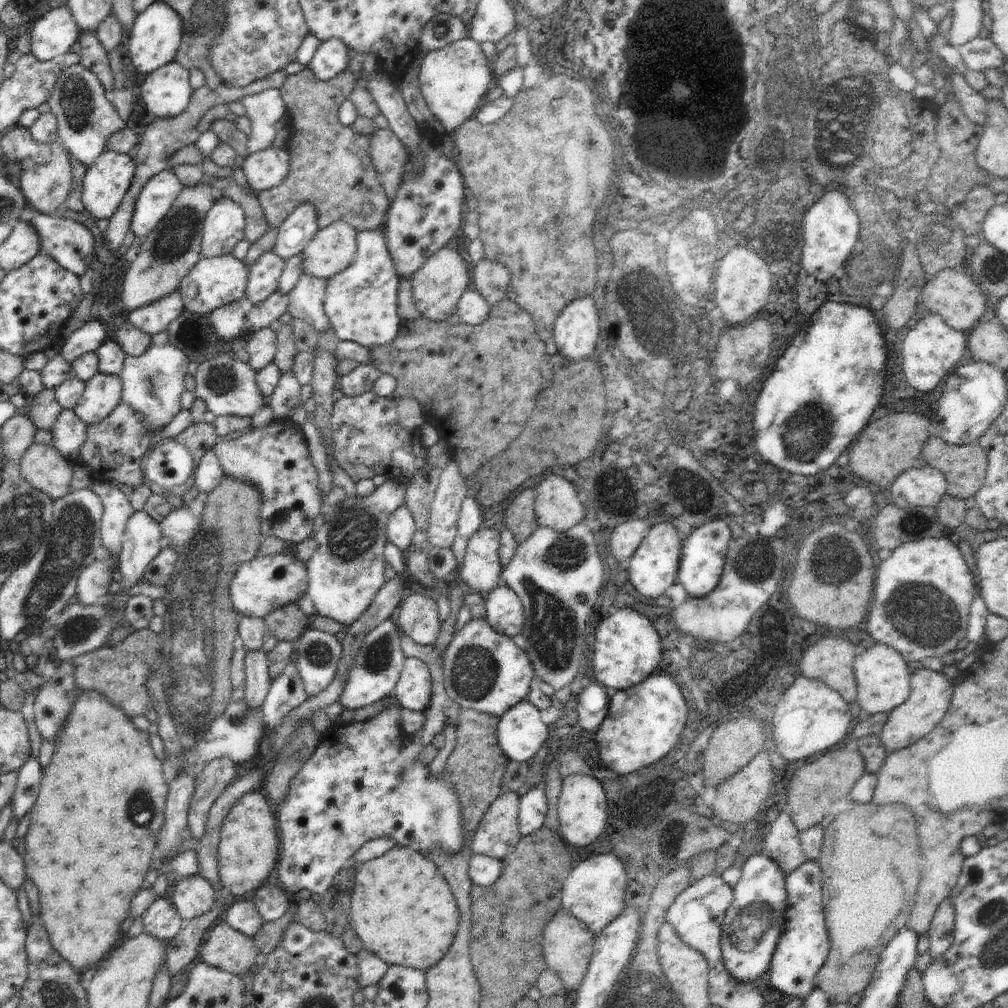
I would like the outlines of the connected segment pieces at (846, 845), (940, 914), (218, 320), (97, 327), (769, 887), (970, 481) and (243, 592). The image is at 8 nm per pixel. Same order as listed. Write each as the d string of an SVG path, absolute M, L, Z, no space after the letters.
M862 804L847 815L835 816L833 822L825 828L818 861L823 871L823 907L830 948L825 963L815 976L814 984L836 1001L854 996L868 986L879 956L888 946L889 940L908 924L921 877L922 863L912 810L898 804Z
M946 897L936 909L929 926L929 939L932 958L943 955L953 941L953 928L955 925L955 908L953 900Z
M239 301L217 308L207 317L210 328L213 328L216 336L223 339L225 343L235 342L237 338L241 338L247 326Z
M92 319L70 335L60 351L64 358L72 364L76 357L97 351L106 342L108 336L102 324L103 322Z
M762 854L748 857L741 867L741 877L733 888L733 901L721 924L722 960L732 978L752 983L769 969L785 923L787 892L785 876L776 861Z
M931 436L924 445L923 459L928 465L944 473L947 478L947 493L957 499L974 497L974 494L982 488L987 474L988 457L978 442L965 445L948 444L939 436Z
M290 551L256 557L244 563L233 576L229 586L229 603L234 606L240 617L264 619L276 609L296 603L298 598L307 592L307 564Z

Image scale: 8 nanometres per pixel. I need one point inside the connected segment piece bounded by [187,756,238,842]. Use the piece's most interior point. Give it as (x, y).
(219, 773)

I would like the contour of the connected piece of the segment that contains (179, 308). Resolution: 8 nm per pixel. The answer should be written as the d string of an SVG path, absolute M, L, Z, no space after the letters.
M176 289L168 296L155 300L152 304L133 310L126 322L151 336L167 330L168 325L177 316L180 316L184 309L180 291Z

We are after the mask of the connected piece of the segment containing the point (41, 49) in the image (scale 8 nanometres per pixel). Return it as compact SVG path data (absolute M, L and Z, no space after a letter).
M67 5L57 6L35 20L30 27L31 53L41 61L66 54L79 39L79 26Z

